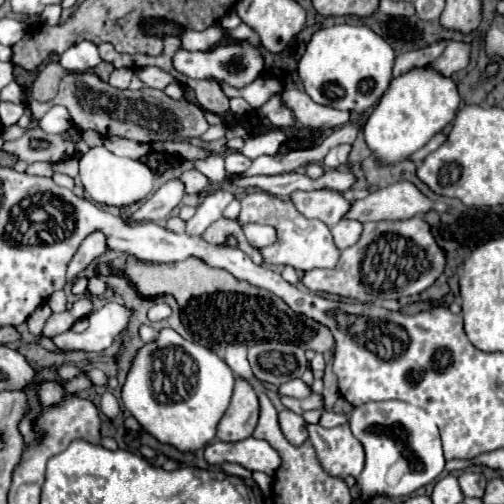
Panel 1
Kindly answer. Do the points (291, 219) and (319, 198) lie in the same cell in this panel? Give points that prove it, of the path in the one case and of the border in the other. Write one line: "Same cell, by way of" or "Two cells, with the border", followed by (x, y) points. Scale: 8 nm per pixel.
Two cells, with the border (288, 199), (292, 201), (294, 207), (304, 217), (319, 219), (330, 227)

